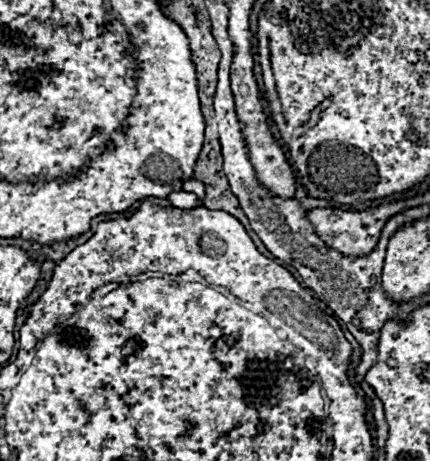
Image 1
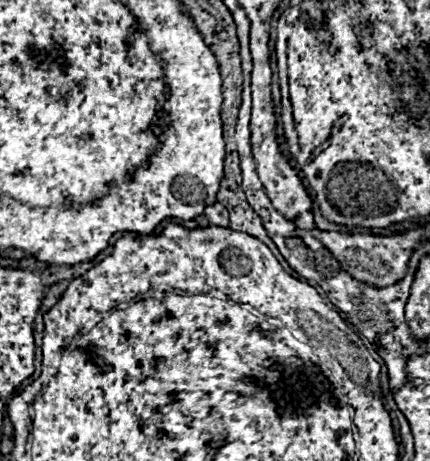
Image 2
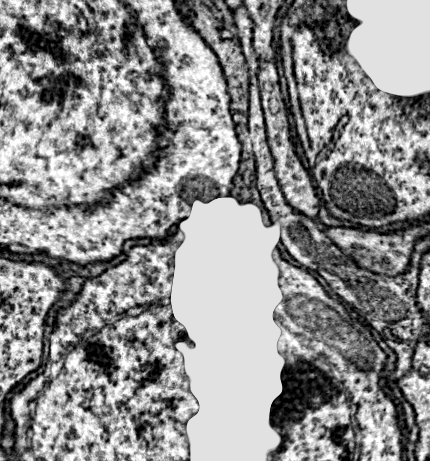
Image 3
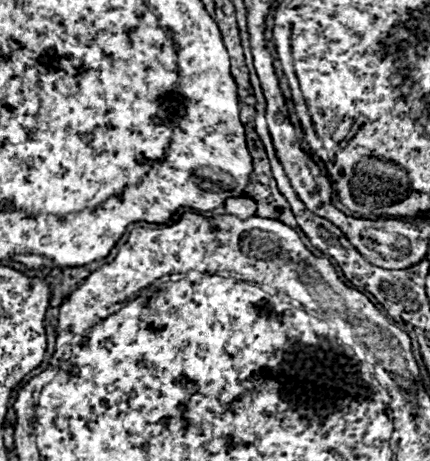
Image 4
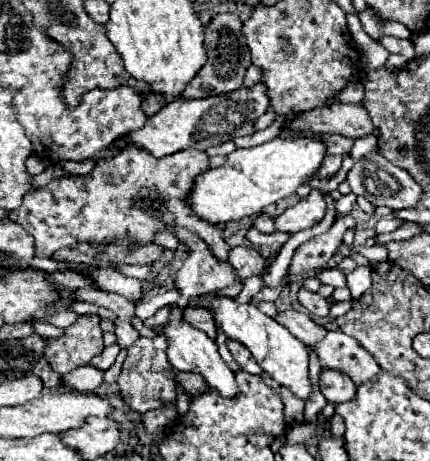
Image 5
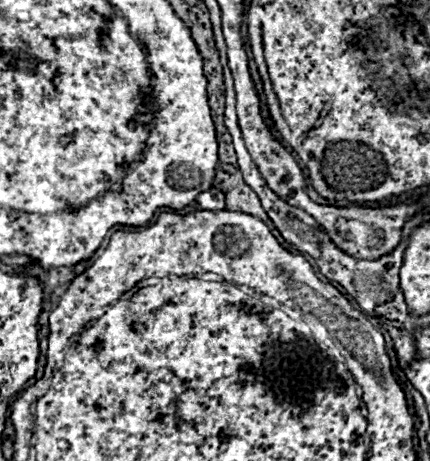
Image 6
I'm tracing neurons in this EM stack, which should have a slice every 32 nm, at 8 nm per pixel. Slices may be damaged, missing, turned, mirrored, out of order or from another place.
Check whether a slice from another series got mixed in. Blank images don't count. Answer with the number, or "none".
5

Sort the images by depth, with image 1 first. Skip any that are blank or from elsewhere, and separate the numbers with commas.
1, 3, 2, 6, 4

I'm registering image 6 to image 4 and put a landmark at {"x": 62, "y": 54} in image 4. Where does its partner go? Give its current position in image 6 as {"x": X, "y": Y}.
{"x": 38, "y": 57}

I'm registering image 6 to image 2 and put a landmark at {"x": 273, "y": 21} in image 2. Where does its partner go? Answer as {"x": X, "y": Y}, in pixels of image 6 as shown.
{"x": 246, "y": 10}

